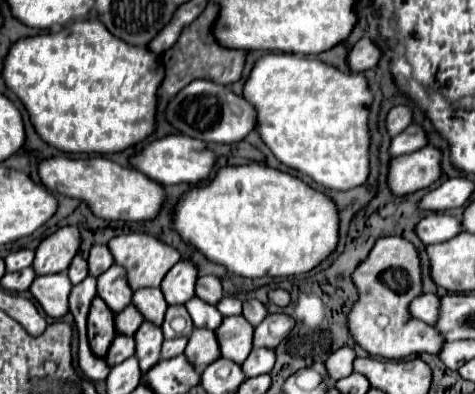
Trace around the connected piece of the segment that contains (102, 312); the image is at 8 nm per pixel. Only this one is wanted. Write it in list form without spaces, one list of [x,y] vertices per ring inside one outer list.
[[[99,296],[91,304],[87,332],[89,332],[91,350],[103,358],[105,352],[109,350],[109,344],[115,338],[115,314],[109,310],[109,306]]]

